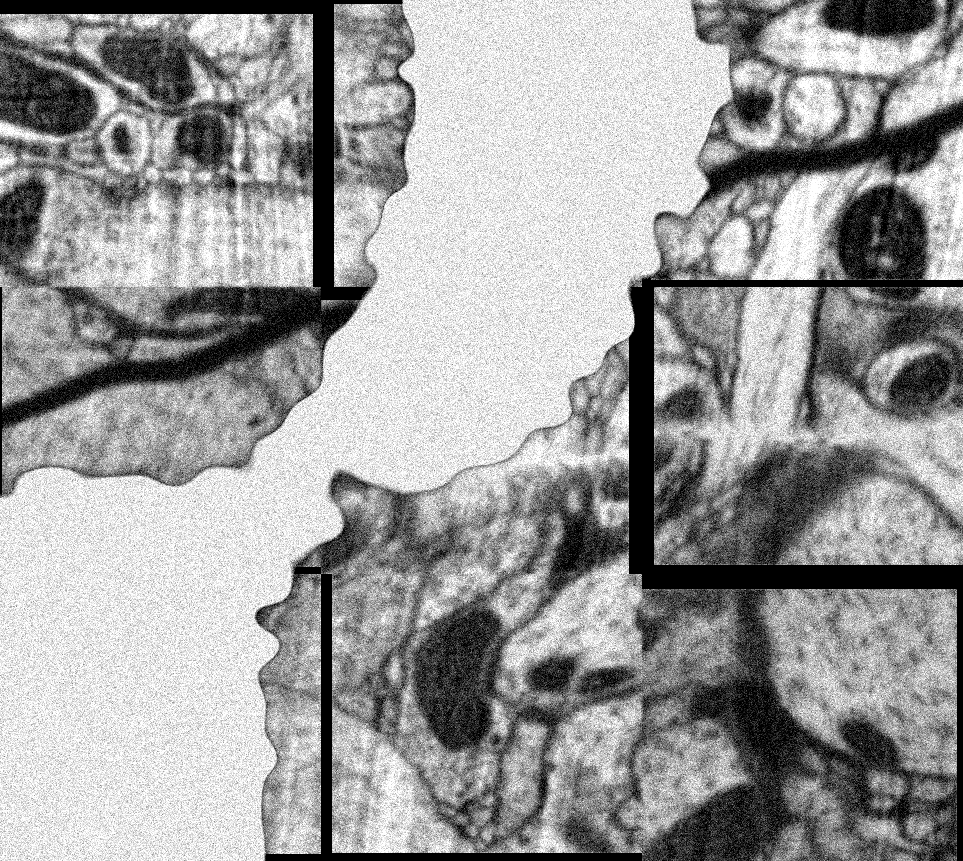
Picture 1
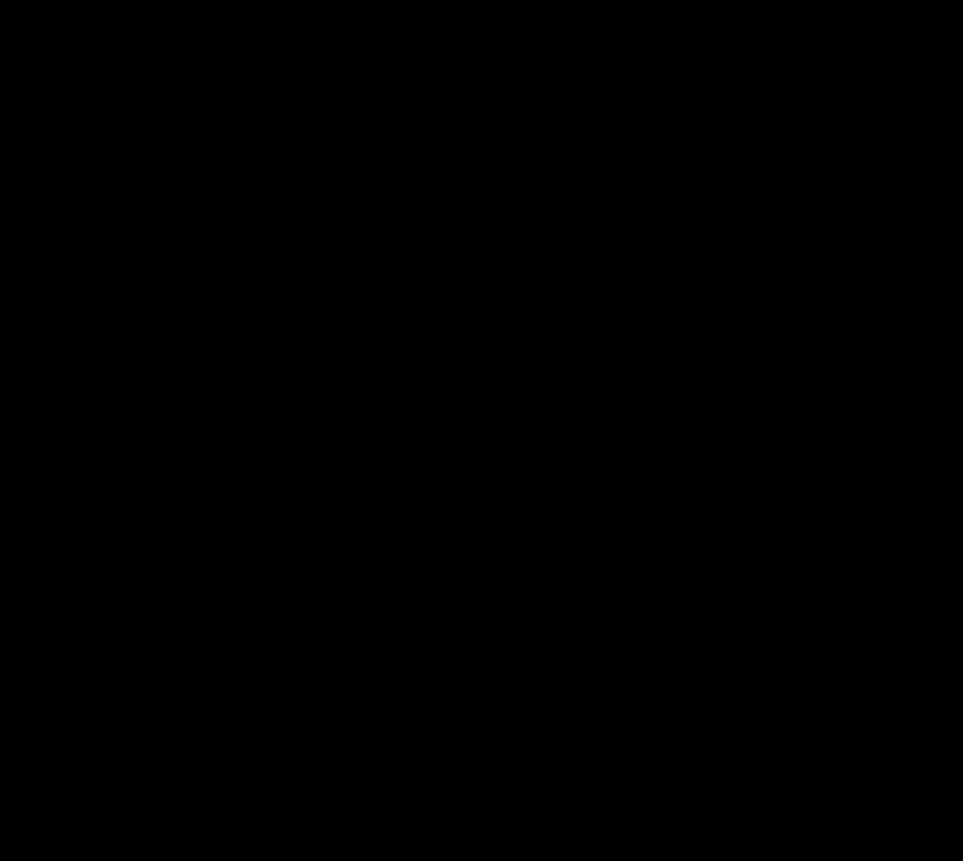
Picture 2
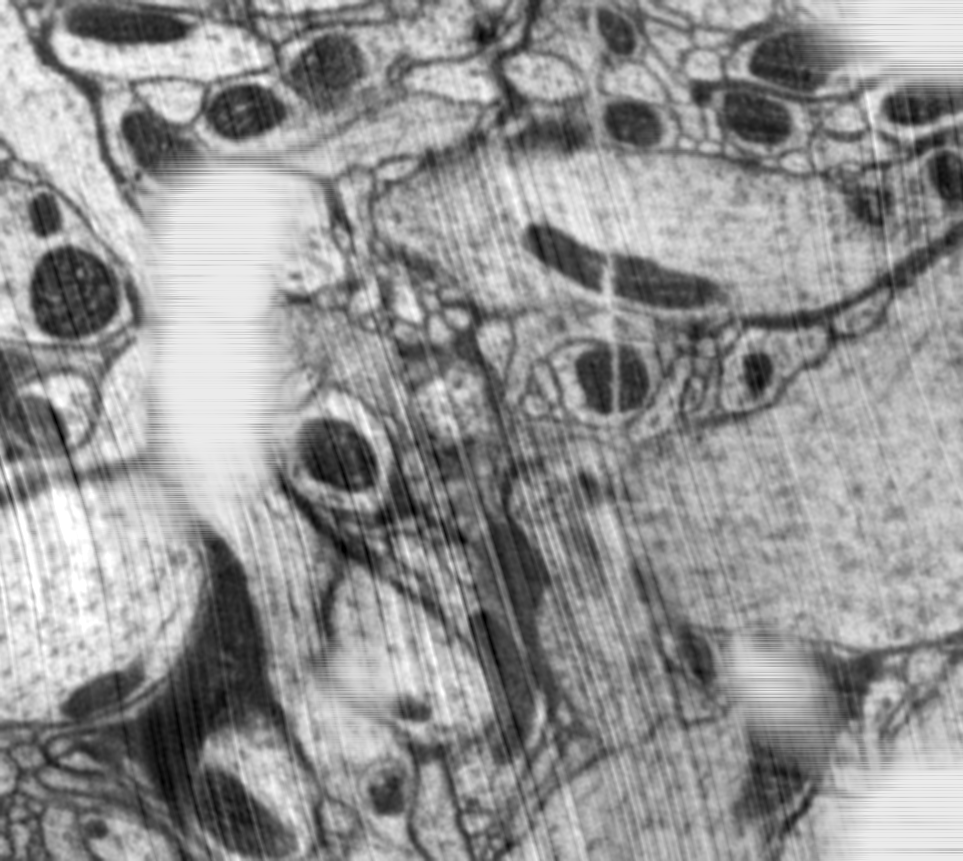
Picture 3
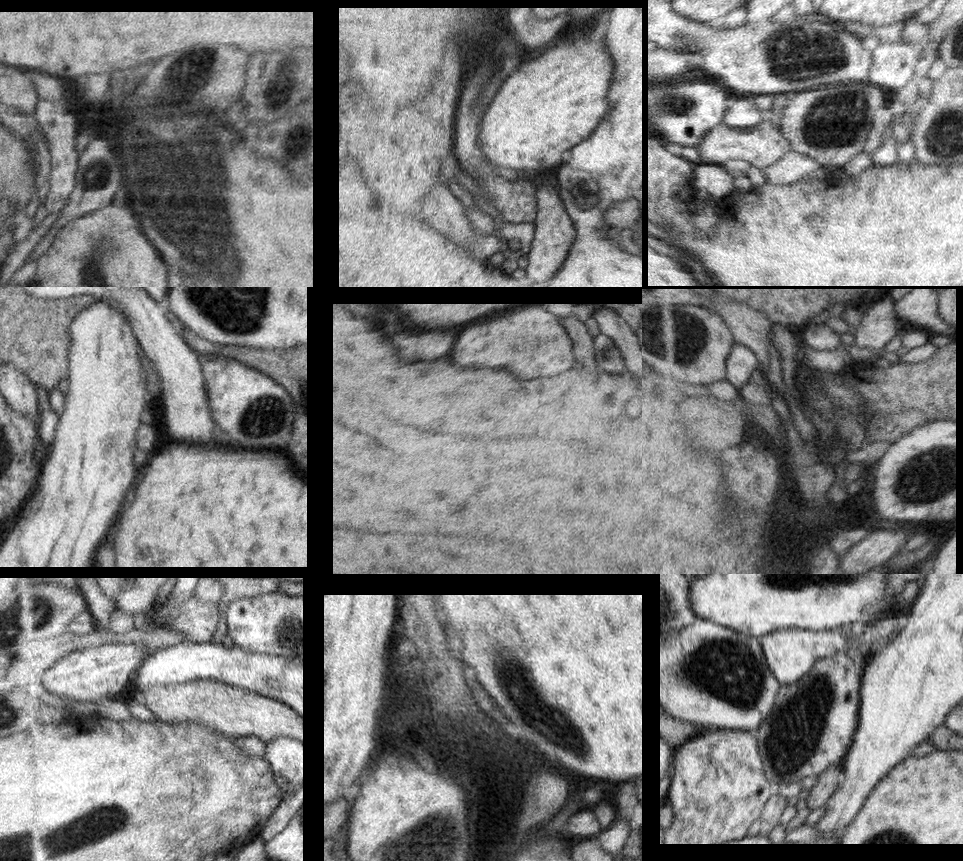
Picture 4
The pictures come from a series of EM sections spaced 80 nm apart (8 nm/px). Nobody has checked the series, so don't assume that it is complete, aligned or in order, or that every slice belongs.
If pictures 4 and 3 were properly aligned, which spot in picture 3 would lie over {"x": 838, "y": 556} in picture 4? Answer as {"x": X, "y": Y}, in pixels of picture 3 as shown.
{"x": 437, "y": 554}

